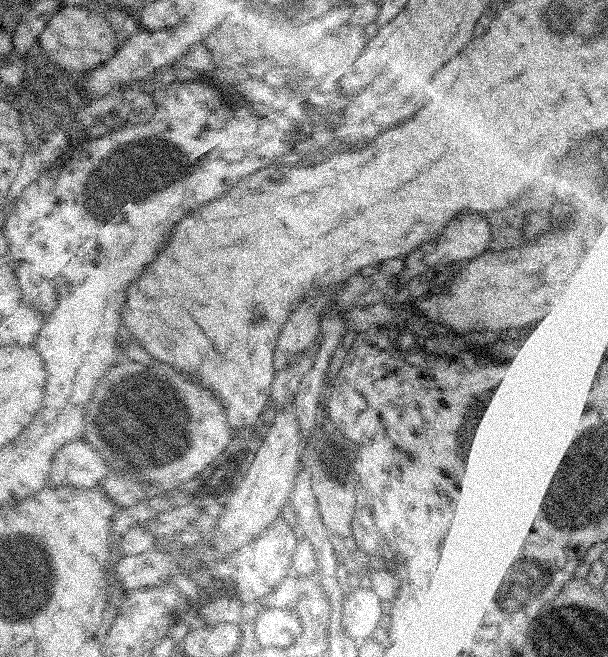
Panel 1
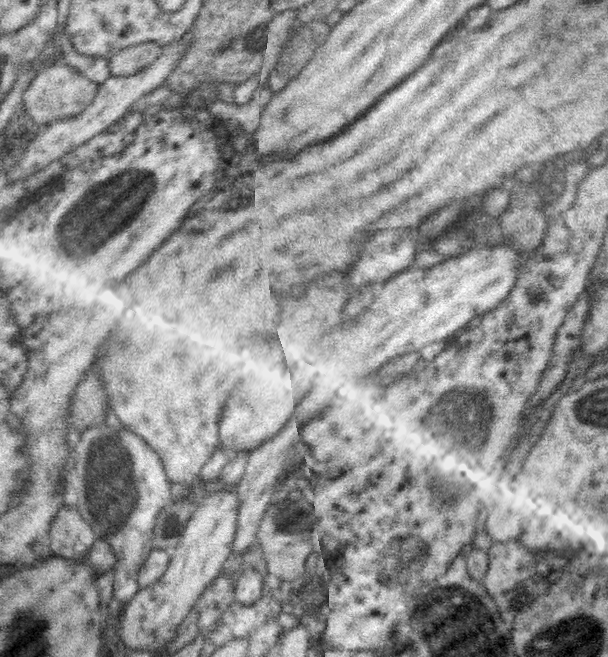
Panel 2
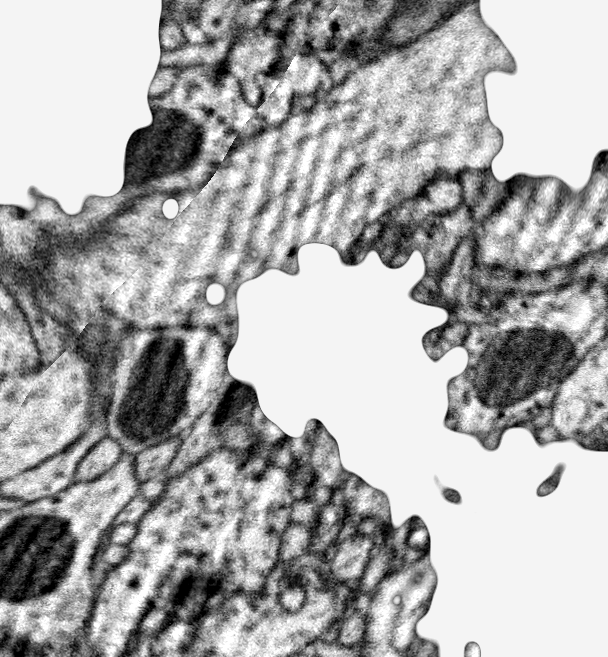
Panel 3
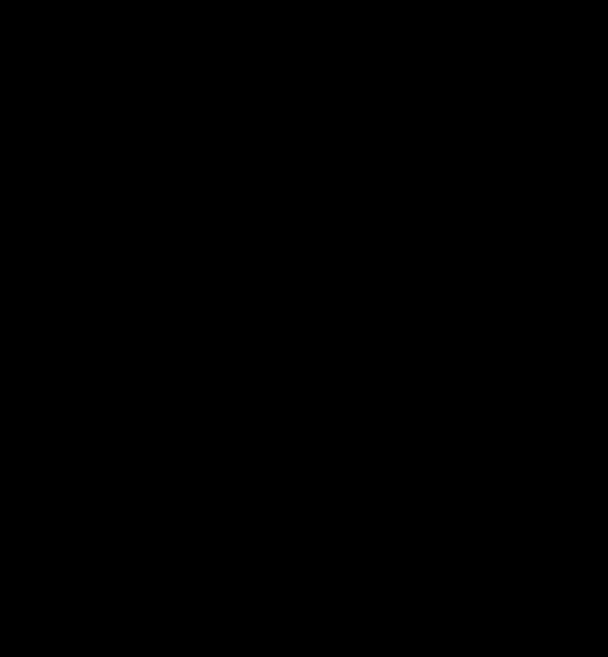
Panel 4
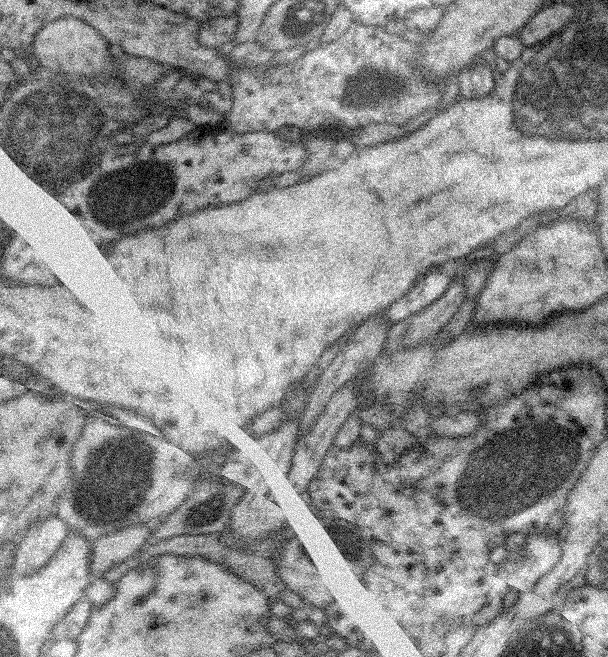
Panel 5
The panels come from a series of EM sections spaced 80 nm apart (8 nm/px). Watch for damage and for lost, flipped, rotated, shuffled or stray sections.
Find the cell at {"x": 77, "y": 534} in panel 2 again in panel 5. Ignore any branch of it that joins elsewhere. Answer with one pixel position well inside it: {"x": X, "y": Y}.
{"x": 35, "y": 548}

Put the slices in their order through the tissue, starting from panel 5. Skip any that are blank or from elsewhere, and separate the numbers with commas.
5, 3, 1, 2

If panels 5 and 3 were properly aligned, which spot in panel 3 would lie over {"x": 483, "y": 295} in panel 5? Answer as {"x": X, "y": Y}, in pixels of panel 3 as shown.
{"x": 494, "y": 219}

